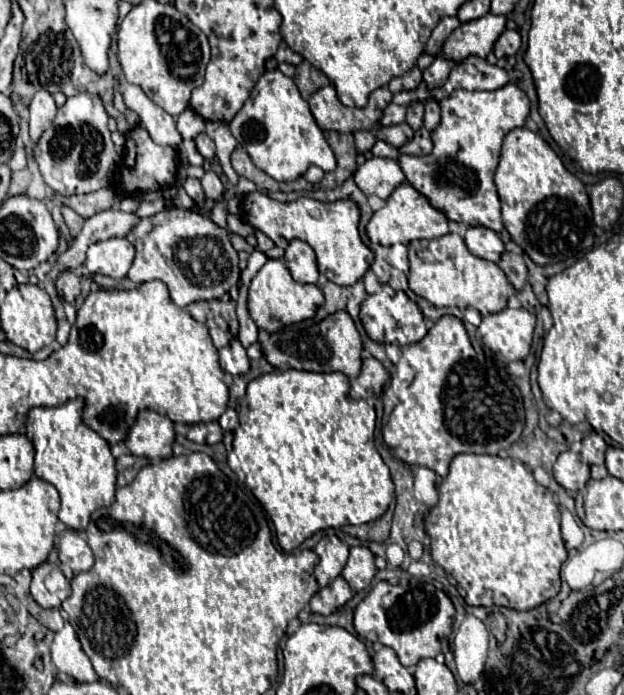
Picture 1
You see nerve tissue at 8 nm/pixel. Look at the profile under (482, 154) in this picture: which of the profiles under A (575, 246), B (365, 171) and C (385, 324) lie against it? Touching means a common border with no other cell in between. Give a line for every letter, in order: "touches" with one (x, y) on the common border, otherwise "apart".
A: touches (494, 174)
B: touches (401, 169)
C: apart

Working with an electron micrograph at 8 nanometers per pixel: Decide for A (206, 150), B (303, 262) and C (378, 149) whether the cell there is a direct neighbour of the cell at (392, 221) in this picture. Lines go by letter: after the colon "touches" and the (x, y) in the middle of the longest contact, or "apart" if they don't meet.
A: apart
B: apart
C: apart

